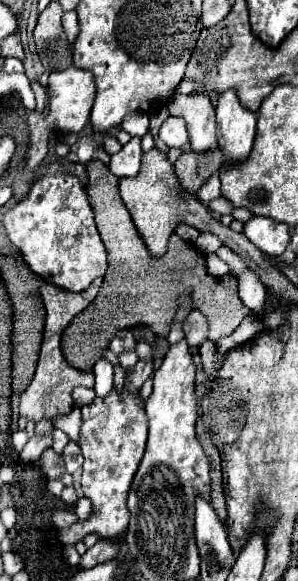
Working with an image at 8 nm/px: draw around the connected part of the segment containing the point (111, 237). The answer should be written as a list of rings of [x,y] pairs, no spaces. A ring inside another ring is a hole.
[[[89,162],[87,164],[89,184],[87,194],[89,202],[95,212],[97,230],[101,234],[101,240],[107,248],[107,272],[103,276],[103,286],[97,294],[97,298],[73,318],[73,322],[65,328],[61,338],[61,350],[67,358],[69,352],[69,364],[73,364],[79,370],[89,370],[93,364],[105,356],[107,344],[117,336],[123,328],[133,328],[137,324],[147,324],[157,336],[167,336],[169,324],[175,316],[175,302],[181,292],[193,292],[195,308],[199,308],[207,320],[209,320],[209,340],[219,340],[221,336],[229,336],[237,330],[241,320],[245,316],[253,316],[247,306],[243,306],[241,298],[227,290],[215,276],[211,276],[205,268],[205,258],[199,254],[193,246],[185,240],[181,240],[177,234],[169,238],[167,252],[159,262],[151,262],[151,256],[147,254],[147,248],[143,246],[143,240],[139,240],[139,234],[135,230],[135,224],[131,222],[131,216],[119,196],[119,178],[115,178],[109,168],[103,162]]]

